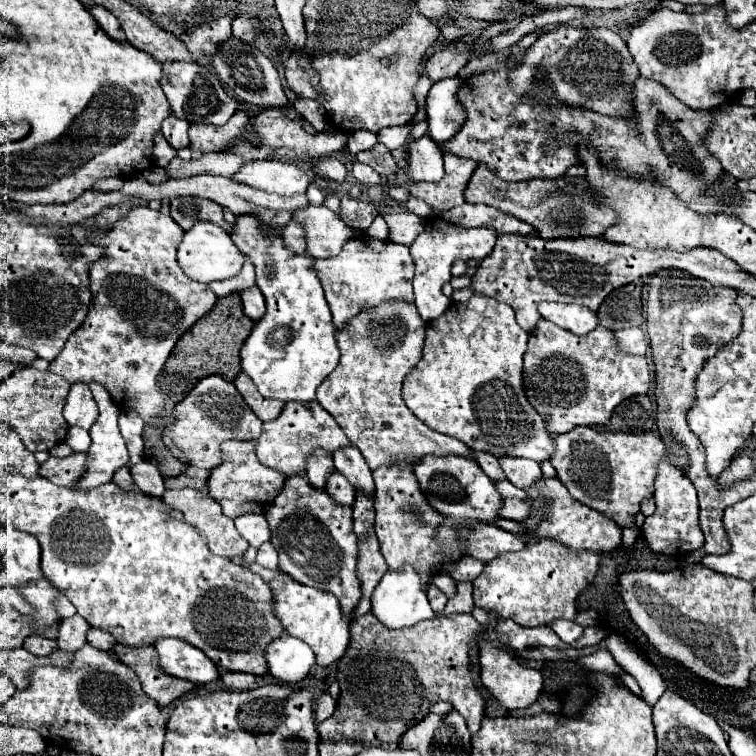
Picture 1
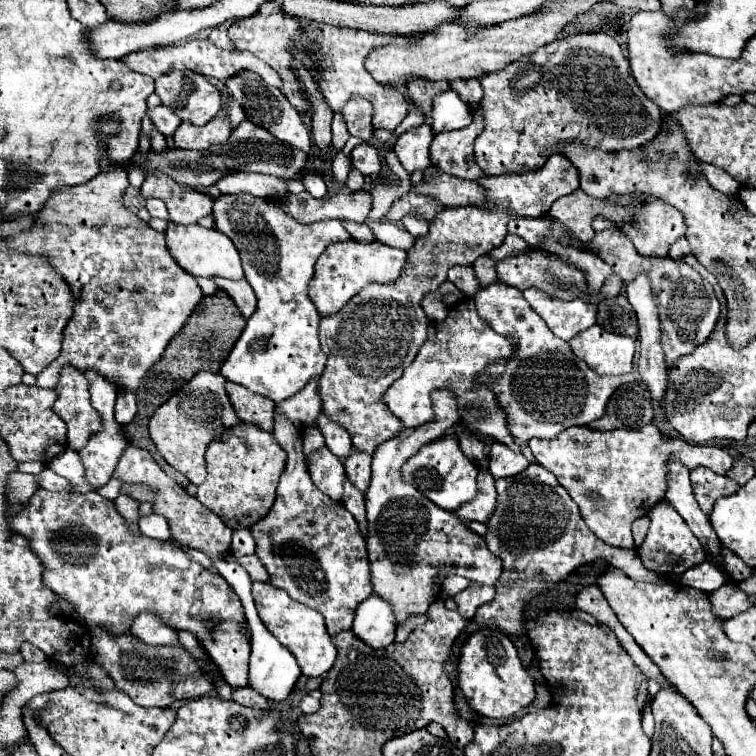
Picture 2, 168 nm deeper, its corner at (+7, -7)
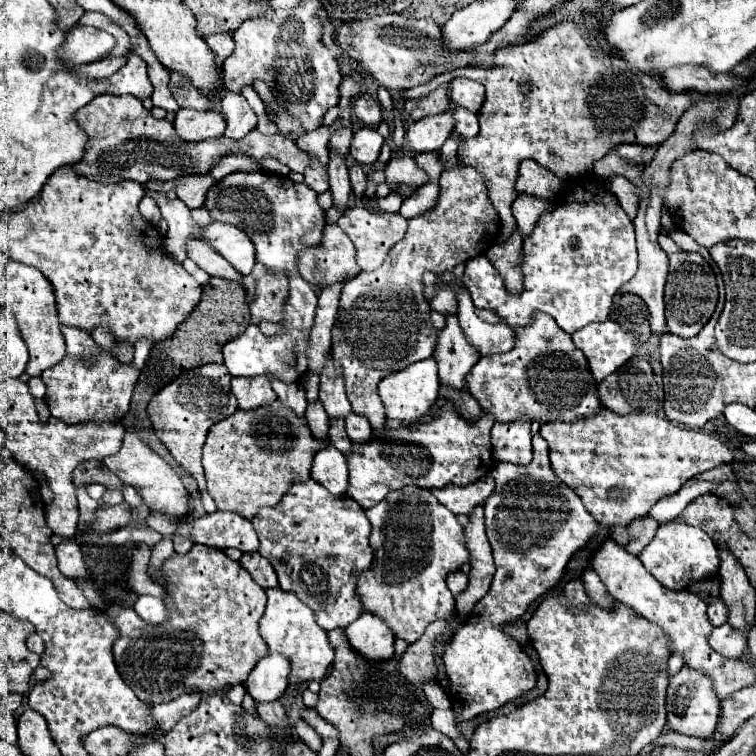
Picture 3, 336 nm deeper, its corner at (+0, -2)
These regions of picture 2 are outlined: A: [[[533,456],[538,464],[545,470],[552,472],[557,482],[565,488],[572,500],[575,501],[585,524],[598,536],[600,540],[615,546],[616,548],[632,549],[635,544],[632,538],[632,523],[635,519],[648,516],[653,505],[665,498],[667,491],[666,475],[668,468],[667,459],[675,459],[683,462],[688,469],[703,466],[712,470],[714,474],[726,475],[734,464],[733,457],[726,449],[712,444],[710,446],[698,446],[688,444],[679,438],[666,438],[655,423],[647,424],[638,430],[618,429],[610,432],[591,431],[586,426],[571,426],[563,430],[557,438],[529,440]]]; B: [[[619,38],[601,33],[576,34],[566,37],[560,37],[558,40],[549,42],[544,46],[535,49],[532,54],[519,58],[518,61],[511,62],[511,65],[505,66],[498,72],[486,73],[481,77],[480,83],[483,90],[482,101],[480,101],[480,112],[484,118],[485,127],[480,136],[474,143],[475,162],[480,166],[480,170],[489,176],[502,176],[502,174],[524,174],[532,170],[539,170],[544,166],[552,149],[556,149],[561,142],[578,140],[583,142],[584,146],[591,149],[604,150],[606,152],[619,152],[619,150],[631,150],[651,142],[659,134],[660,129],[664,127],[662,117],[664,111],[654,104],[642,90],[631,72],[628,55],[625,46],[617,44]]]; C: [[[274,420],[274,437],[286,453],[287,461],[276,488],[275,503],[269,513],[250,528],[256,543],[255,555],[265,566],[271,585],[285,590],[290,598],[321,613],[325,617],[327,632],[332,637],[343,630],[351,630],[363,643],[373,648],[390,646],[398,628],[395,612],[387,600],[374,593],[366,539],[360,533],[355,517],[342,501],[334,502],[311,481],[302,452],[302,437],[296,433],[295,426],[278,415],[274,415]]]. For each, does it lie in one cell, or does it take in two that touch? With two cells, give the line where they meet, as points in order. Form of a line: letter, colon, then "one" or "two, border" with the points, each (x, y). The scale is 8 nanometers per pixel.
A: one
B: one
C: two, border (374, 593), (371, 593), (356, 608), (350, 629)

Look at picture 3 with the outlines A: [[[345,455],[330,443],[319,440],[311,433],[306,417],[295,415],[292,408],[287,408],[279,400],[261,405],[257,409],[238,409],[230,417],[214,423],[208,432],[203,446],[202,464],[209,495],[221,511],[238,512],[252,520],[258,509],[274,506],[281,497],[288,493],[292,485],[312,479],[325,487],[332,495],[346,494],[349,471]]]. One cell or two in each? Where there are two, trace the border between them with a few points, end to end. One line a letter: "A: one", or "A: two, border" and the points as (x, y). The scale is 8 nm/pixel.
A: two, border (326, 442), (313, 455), (310, 466), (311, 477)

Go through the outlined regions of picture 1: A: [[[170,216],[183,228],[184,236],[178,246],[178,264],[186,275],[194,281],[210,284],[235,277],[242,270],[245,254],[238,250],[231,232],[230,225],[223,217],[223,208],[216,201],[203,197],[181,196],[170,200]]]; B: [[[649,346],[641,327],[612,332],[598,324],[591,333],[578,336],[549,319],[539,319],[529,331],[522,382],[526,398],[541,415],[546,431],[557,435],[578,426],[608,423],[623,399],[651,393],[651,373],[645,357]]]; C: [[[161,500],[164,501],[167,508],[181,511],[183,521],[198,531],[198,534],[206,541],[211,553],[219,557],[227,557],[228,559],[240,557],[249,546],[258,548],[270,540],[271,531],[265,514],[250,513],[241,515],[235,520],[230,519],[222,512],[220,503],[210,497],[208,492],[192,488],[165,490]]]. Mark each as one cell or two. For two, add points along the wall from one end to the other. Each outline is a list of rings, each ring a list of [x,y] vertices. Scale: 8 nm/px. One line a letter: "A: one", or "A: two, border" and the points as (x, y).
A: two, border (184, 232), (195, 222), (209, 220), (220, 225), (230, 234)
B: two, border (613, 332), (614, 343), (623, 353), (644, 356)
C: two, border (234, 520), (235, 529), (249, 545)

